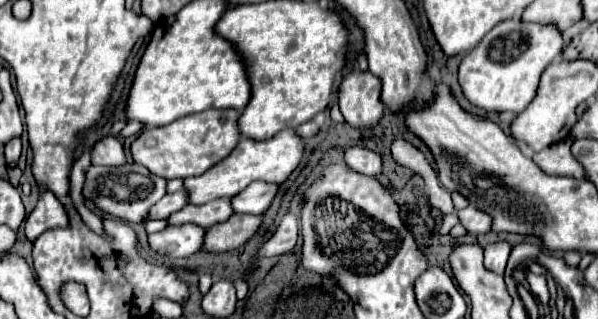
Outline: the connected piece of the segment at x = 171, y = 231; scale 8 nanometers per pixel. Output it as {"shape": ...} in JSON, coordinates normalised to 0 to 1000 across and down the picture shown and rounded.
{"shape":[[[301,702],[281,708],[271,727],[251,734],[251,777],[284,803],[284,809],[311,809],[341,777],[341,734],[344,721],[328,702]]]}

